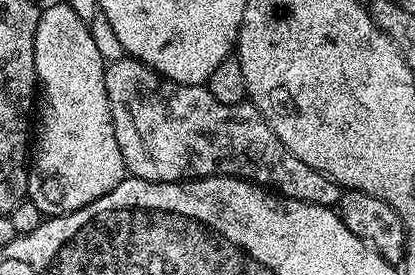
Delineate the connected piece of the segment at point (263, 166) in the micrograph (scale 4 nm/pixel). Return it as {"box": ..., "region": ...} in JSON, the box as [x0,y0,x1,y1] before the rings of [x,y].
{"box":[105,55,341,207],"region":[[[126,55],[120,61],[110,62],[106,66],[105,91],[109,95],[109,103],[111,104],[113,127],[117,135],[117,147],[121,147],[123,161],[127,165],[128,174],[132,177],[140,177],[146,181],[190,181],[201,177],[239,177],[243,181],[252,181],[254,185],[262,185],[264,189],[274,191],[280,197],[291,197],[295,201],[304,201],[310,205],[335,207],[339,204],[341,196],[340,185],[331,177],[326,177],[324,173],[318,173],[313,167],[309,167],[309,163],[301,163],[301,159],[297,159],[297,155],[293,155],[293,151],[289,151],[285,147],[285,143],[281,143],[281,139],[277,139],[277,135],[273,135],[269,123],[265,123],[265,119],[259,113],[256,105],[250,103],[242,105],[217,103],[217,99],[213,99],[213,95],[203,85],[182,85],[176,81],[171,81],[168,77],[162,77],[159,73],[156,73],[148,65],[143,65],[140,61],[135,60],[134,57]]]}

